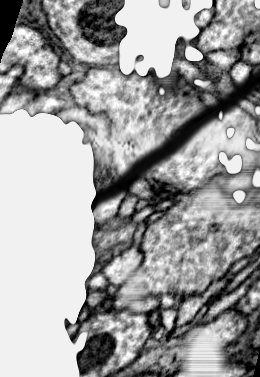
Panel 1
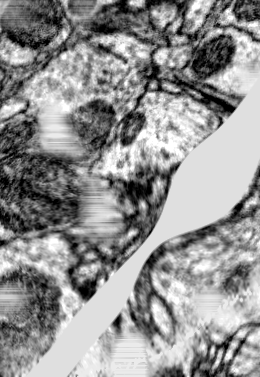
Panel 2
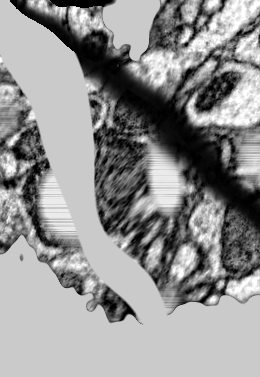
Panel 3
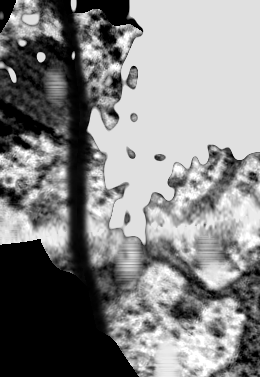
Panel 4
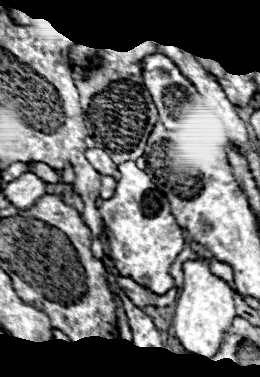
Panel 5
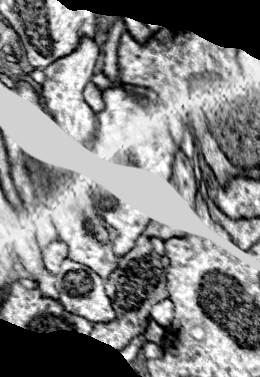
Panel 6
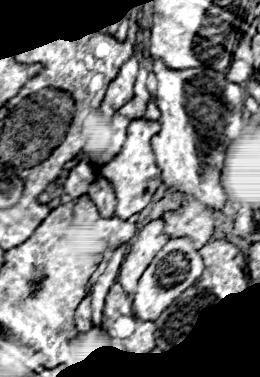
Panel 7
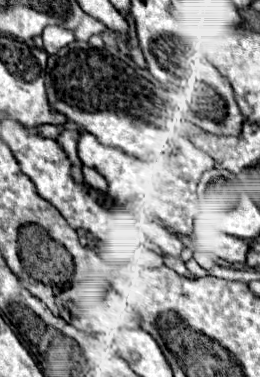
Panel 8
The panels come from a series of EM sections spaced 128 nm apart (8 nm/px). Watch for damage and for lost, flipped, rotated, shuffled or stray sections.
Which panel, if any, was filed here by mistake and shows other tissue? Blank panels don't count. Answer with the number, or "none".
4

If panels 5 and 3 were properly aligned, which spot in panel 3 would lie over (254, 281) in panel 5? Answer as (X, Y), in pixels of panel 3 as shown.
(194, 61)

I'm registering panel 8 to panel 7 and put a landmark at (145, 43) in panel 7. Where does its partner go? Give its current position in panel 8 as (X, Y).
(1, 111)

